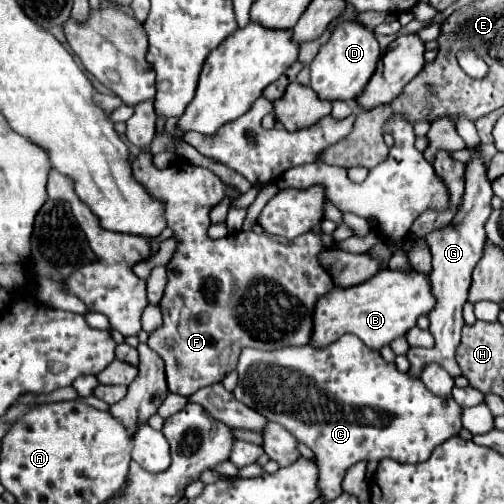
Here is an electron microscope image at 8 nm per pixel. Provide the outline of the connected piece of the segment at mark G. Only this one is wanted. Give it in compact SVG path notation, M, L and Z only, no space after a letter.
M476 148L476 154L466 164L466 190L464 190L464 196L462 196L460 212L454 216L454 220L446 228L426 236L426 242L428 242L430 252L432 252L430 286L432 286L432 294L436 298L436 306L432 308L428 318L430 318L430 334L434 336L436 344L434 344L434 348L410 348L408 350L408 354L406 354L406 358L410 362L408 374L412 374L412 378L420 378L422 370L428 364L438 364L440 368L448 370L448 374L452 378L462 376L460 366L456 366L454 352L456 352L456 346L460 344L460 330L464 326L462 304L468 298L472 270L474 270L476 262L480 260L482 250L484 250L484 242L486 242L484 224L486 224L486 220L492 212L490 200L492 200L490 180L486 178L486 168L484 168L482 156Z

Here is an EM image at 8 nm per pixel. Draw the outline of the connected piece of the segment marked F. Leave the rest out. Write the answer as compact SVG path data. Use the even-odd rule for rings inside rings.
M140 152L136 162L132 164L132 176L148 190L148 194L152 194L152 198L164 202L166 224L174 234L172 238L178 240L176 252L166 266L168 284L160 300L164 322L162 326L152 330L148 338L148 346L156 350L166 362L166 380L170 392L190 396L204 386L222 382L222 378L236 368L240 348L244 346L274 350L292 344L308 344L312 332L314 304L320 296L334 288L330 276L324 272L324 268L320 268L316 258L318 252L324 248L318 234L302 234L290 246L278 244L256 232L234 232L220 240L212 240L208 236L210 208L218 204L224 196L228 196L230 202L239 196L231 186L218 180L214 172L192 166L184 160L176 160L172 166L156 170L150 162L146 164L146 152Z

